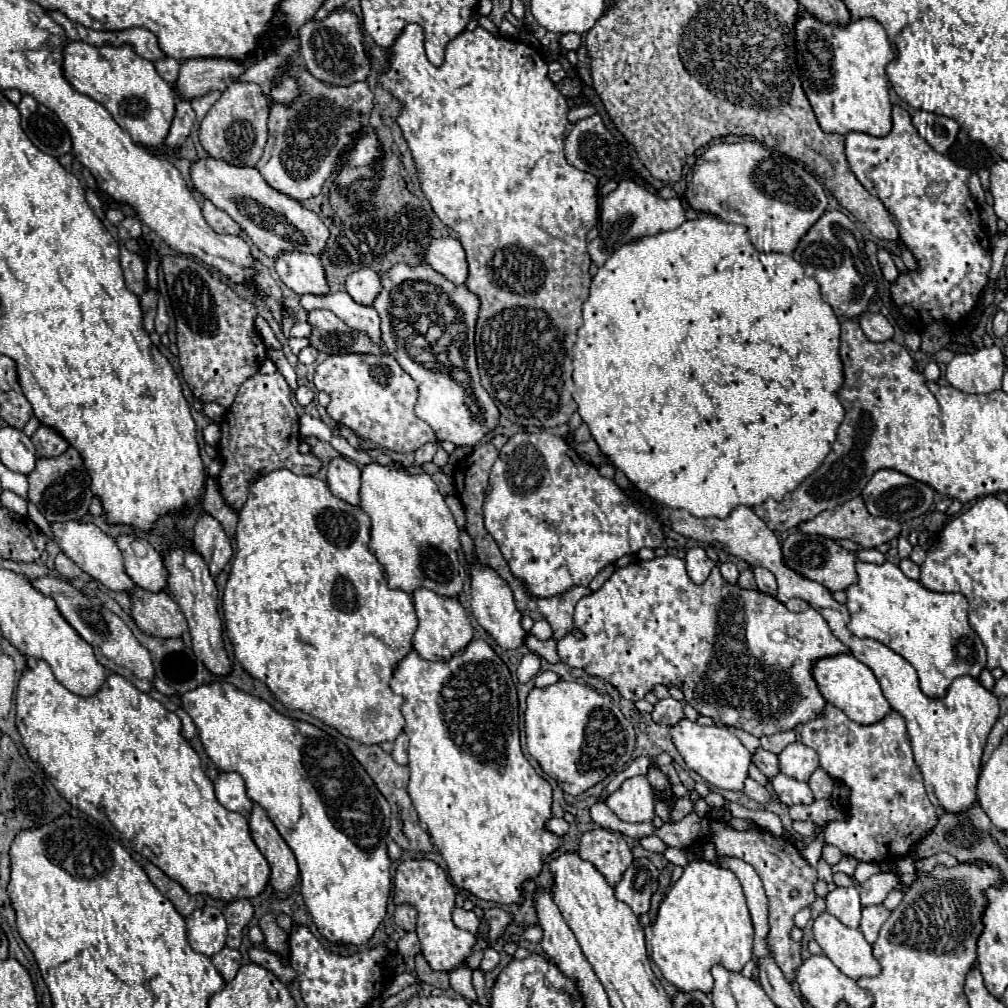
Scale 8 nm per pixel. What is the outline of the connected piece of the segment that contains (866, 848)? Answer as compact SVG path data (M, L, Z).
M828 703L824 717L804 725L802 743L820 755L820 767L834 781L850 787L848 819L830 821L824 827L826 843L836 845L844 855L874 863L898 859L910 853L936 825L936 807L926 795L900 713L892 711L874 725L860 725Z

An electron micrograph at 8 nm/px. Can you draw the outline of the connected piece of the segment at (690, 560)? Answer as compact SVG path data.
M704 547L688 549L688 553L686 553L686 569L688 569L688 575L690 575L690 579L694 583L698 583L698 585L704 583L708 579L708 575L710 575L714 565L716 563L706 557Z

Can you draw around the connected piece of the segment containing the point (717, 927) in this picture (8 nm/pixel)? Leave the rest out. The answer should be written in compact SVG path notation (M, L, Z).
M692 861L660 903L652 925L652 961L662 975L680 991L712 989L710 969L722 963L726 969L742 971L752 959L752 921L740 881L730 869L710 861Z

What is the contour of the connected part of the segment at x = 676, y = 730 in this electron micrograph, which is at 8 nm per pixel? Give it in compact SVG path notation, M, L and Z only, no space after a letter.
M680 719L672 729L672 743L676 745L678 753L686 761L690 769L694 769L706 783L720 787L720 789L732 789L732 791L742 791L744 789L744 779L748 777L748 767L752 753L740 743L736 735L732 735L724 727L704 727L698 725L696 721L690 719Z

